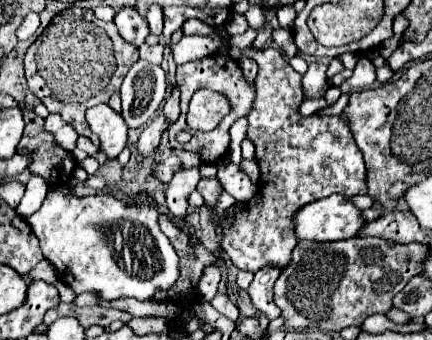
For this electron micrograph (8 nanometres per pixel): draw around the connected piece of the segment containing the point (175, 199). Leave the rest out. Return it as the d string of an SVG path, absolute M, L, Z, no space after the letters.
M197 167L181 169L179 173L175 173L175 177L169 181L169 189L167 189L167 207L172 213L182 215L186 213L189 207L187 199L195 191L199 179L201 179L201 175L199 175Z

